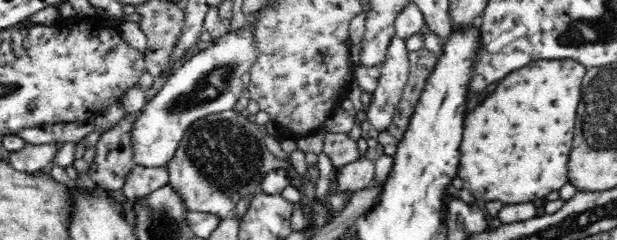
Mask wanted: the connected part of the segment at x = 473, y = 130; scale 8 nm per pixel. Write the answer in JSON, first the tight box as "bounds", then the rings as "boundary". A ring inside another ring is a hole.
{"bounds":[457,59,587,204],"boundary":[[[541,59],[513,71],[502,78],[492,95],[482,100],[466,117],[461,141],[457,182],[483,204],[502,201],[504,204],[540,203],[552,191],[559,191],[566,179],[568,153],[572,149],[572,131],[576,109],[581,100],[582,80],[587,67],[573,59]]]}

